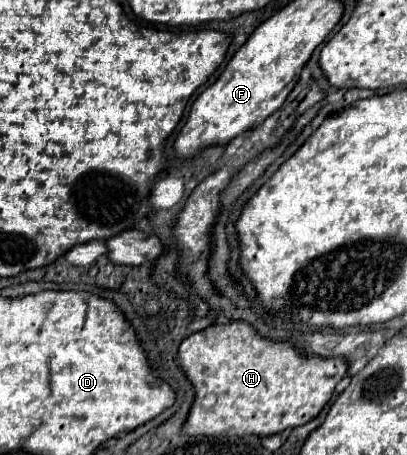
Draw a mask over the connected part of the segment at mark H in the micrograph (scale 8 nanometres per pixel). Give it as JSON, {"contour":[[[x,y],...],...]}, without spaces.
{"contour":[[[243,320],[213,324],[201,332],[191,334],[179,346],[179,362],[197,392],[195,404],[183,426],[183,432],[193,436],[271,436],[287,428],[303,426],[319,416],[323,406],[331,400],[335,386],[349,370],[345,358],[305,356],[299,352],[295,342],[273,342]]]}

